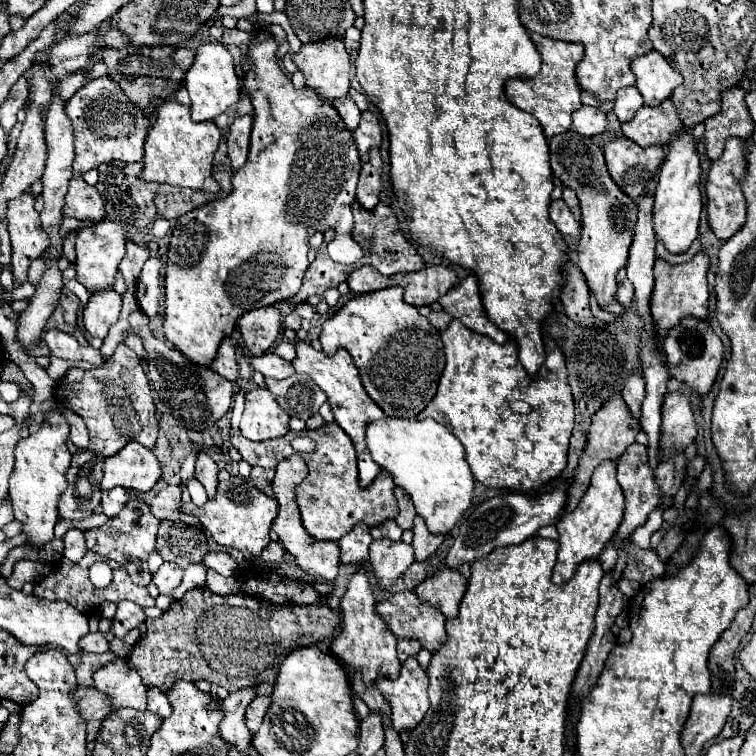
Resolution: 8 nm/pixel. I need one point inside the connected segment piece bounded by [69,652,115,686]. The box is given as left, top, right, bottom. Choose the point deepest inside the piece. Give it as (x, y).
(85, 665)

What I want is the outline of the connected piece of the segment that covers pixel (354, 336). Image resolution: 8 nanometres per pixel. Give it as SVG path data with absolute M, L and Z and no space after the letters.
M397 286L383 288L383 290L377 290L371 294L357 294L355 298L351 298L331 318L325 320L319 340L321 340L323 352L329 356L333 356L339 346L351 354L351 358L361 374L367 394L375 400L375 404L387 416L411 420L431 402L431 398L437 392L437 382L439 382L443 366L445 366L441 334L437 328L433 328L433 324L429 324L429 320L425 316L419 314L417 308L413 308L411 304L405 304L403 290Z

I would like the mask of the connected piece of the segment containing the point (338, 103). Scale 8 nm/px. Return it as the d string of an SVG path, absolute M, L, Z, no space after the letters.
M351 96L337 98L337 100L333 100L333 106L335 106L337 112L341 114L345 126L347 126L349 130L355 130L357 124L359 124L359 120L361 120L361 112L359 112L357 104L353 102L353 98L351 98Z

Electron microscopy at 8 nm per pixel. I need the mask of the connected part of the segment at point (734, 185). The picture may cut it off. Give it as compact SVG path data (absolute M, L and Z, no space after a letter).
M729 138L725 142L723 156L713 162L707 176L707 214L709 224L719 240L729 240L745 224L745 196L741 190L741 180L747 172L747 150L745 138Z

